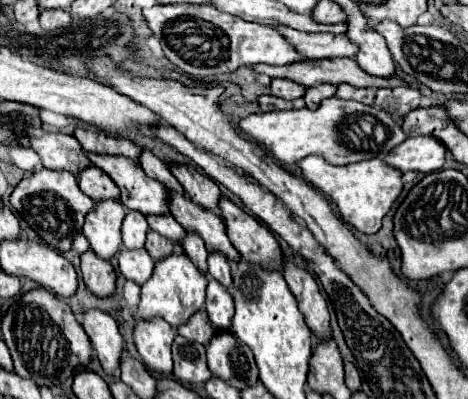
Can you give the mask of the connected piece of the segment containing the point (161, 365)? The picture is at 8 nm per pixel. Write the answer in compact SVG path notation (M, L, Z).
M148 319L136 321L134 325L134 343L146 367L158 371L162 375L172 373L172 351L170 345L174 341L176 331L164 319Z

